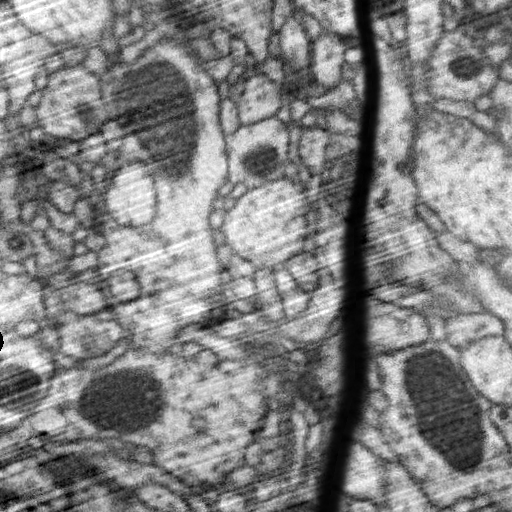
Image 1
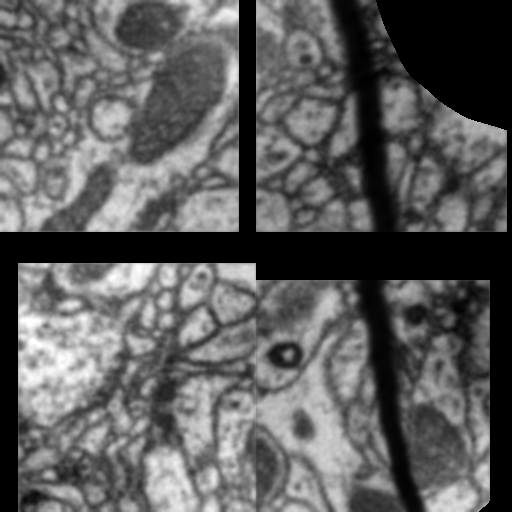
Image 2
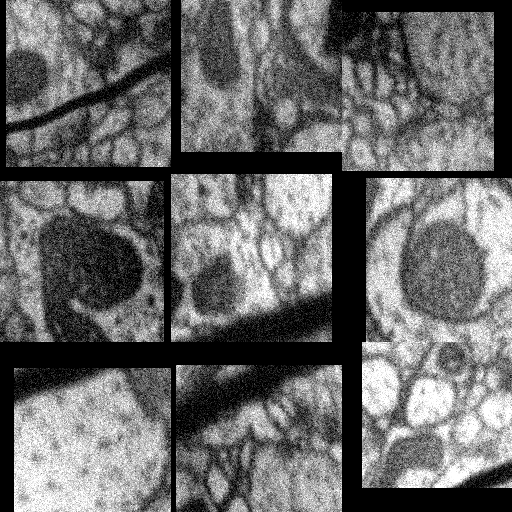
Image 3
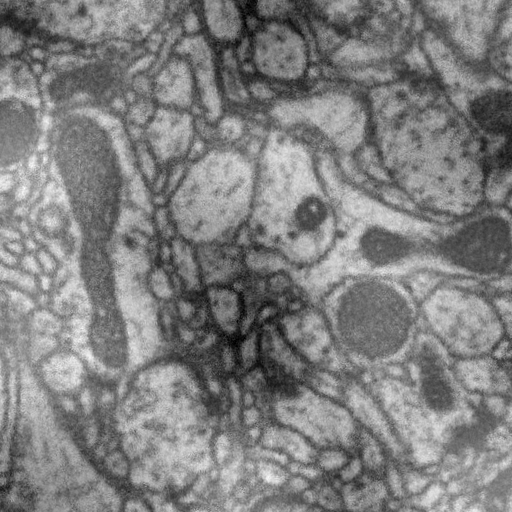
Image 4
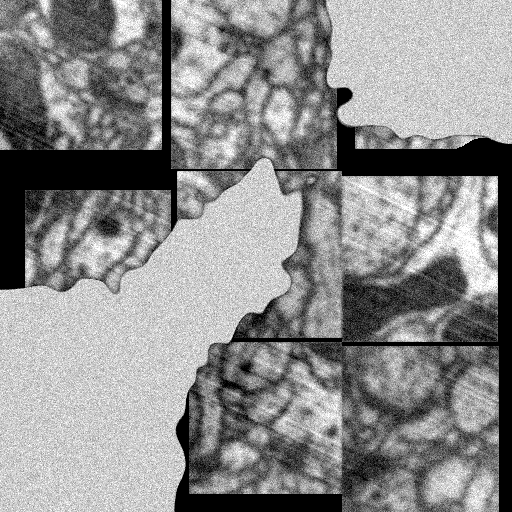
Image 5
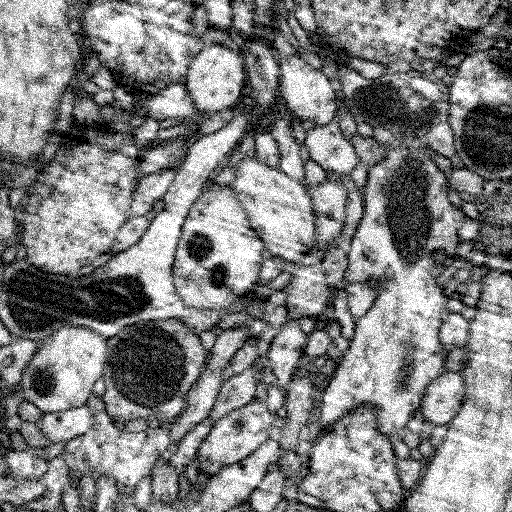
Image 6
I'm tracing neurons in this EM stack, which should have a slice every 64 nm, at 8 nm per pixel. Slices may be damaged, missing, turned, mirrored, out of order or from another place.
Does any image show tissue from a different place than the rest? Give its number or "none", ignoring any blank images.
3

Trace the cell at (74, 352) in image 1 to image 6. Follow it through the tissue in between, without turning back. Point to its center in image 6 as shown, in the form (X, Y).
(440, 401)

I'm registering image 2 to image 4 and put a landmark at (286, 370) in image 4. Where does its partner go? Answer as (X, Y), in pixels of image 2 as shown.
(186, 421)

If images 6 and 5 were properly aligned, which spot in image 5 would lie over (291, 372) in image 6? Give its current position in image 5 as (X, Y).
(291, 140)

